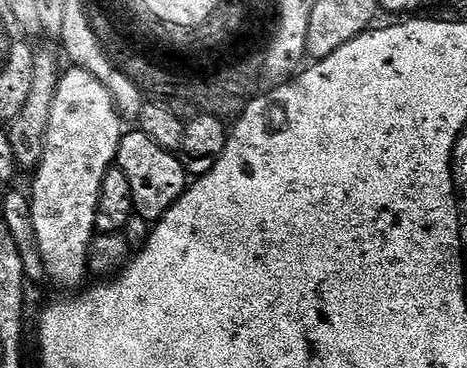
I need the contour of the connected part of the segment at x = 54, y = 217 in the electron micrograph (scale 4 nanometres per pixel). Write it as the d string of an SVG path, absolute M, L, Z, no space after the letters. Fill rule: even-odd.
M70 66L68 70L66 75L64 72L57 80L55 105L51 105L51 121L45 134L43 157L35 168L34 175L37 176L33 179L31 190L31 217L41 254L40 266L45 266L51 282L77 289L86 282L85 275L90 274L89 246L97 231L95 209L99 209L99 189L103 189L103 177L117 162L117 150L123 134L123 116L103 81L81 67Z

